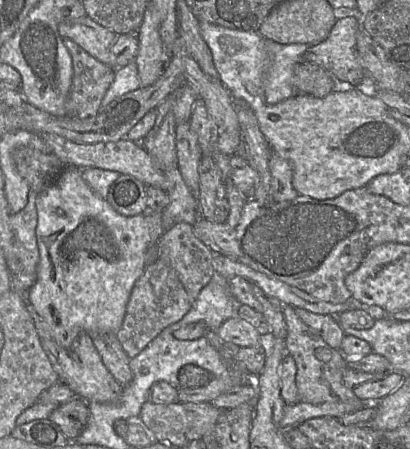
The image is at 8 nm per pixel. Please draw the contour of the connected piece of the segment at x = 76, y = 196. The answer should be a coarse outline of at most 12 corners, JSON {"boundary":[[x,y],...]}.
{"boundary":[[68,166],[36,197],[54,340],[120,330],[162,212],[118,213]]}

